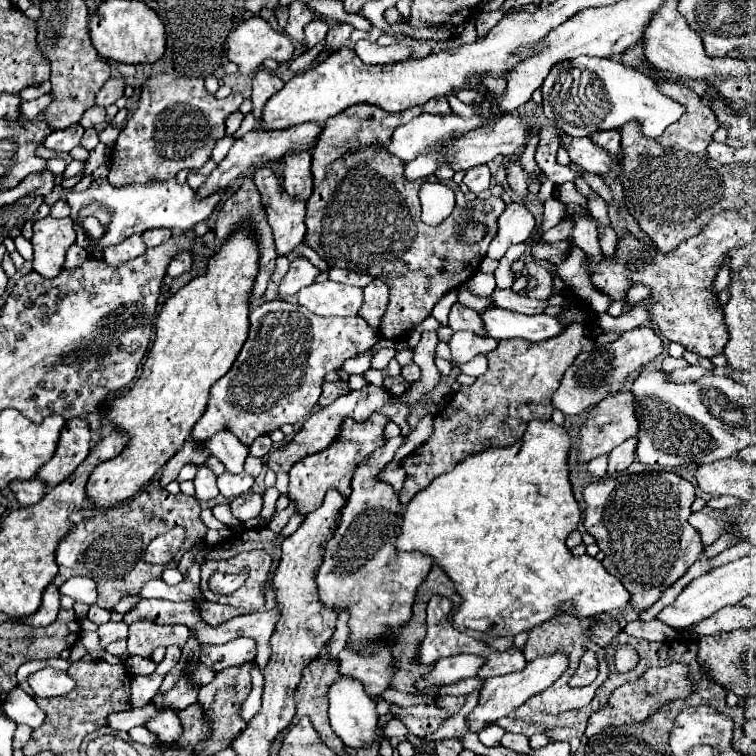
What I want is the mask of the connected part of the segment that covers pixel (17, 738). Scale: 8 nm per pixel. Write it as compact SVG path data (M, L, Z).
M19 725L17 731L15 731L15 735L13 735L13 747L15 747L15 749L21 749L21 747L29 741L31 731L33 731L33 729L27 727L27 725Z

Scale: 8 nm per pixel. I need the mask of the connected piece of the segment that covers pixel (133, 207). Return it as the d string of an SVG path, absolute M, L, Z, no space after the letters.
M95 179L89 189L75 193L65 191L61 199L71 207L71 219L75 221L77 243L93 255L101 251L105 245L117 245L133 233L143 233L145 229L153 227L167 227L187 231L193 229L197 223L209 219L223 197L225 189L215 191L207 197L197 197L197 191L189 187L189 183L177 183L177 179L157 181L151 179L147 183L135 183L125 187L113 187L107 179Z

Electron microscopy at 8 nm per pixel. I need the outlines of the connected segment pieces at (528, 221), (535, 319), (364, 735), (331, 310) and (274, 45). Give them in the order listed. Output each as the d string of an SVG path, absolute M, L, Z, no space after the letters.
M511 203L499 217L499 231L493 239L487 257L499 261L511 245L525 243L535 229L535 219L529 209L521 203Z
M487 309L481 313L485 323L487 335L495 339L513 339L521 337L527 341L547 341L557 337L565 327L567 321L551 317L547 313L541 315L521 315L509 309Z
M339 677L337 683L329 689L329 721L335 731L335 735L353 749L371 747L385 739L383 729L379 727L379 715L375 711L375 701L363 691L361 683L355 683L355 679Z
M335 281L313 283L311 287L303 287L297 293L297 303L321 317L349 317L359 313L359 307L363 305L363 289L347 287Z
M261 17L243 21L227 37L227 57L239 67L241 75L253 75L265 59L289 63L293 51L293 41L287 35L275 33Z

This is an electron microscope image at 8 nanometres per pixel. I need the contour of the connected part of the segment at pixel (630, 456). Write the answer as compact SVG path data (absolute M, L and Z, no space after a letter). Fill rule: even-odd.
M631 437L627 439L625 443L621 443L619 447L615 447L611 453L609 453L609 465L607 465L607 475L615 475L615 473L621 473L625 471L633 461L635 461L635 443L637 439Z

